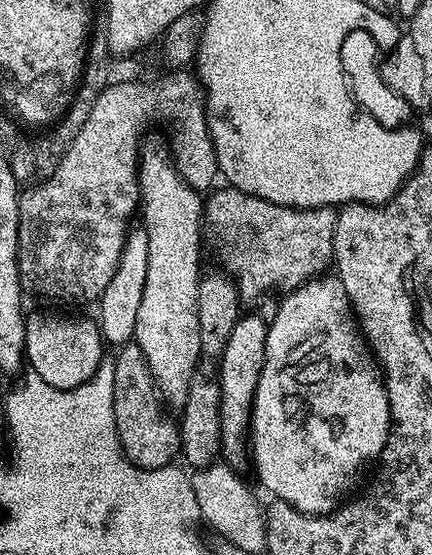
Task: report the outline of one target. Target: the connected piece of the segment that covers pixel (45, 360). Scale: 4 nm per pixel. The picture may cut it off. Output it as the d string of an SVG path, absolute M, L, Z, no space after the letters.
M64 314L29 315L25 321L25 359L31 371L42 377L46 384L63 390L73 390L88 382L104 360L103 331L95 319Z

